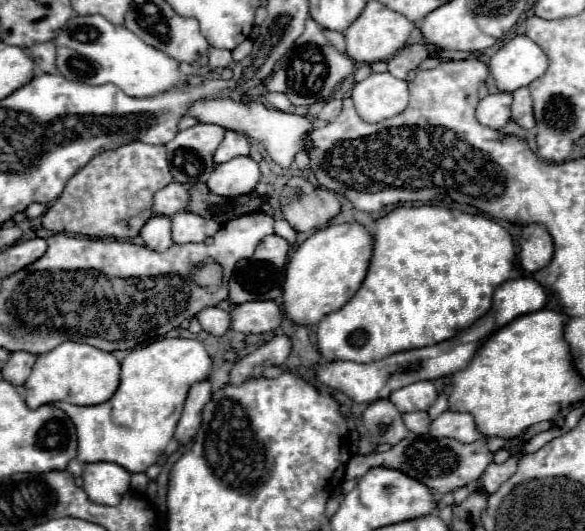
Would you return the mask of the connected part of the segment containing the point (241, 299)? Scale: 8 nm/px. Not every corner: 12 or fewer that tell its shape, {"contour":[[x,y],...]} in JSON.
{"contour":[[263,237],[229,279],[231,305],[279,299],[289,245]]}

